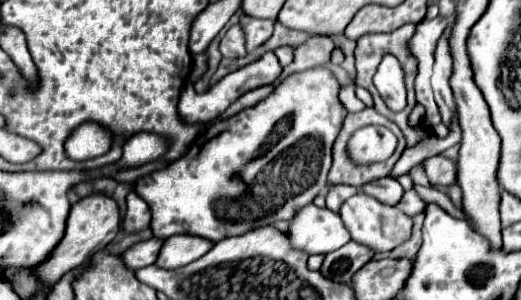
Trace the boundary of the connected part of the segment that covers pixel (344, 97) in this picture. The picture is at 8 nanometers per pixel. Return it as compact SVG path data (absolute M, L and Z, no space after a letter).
M350 85L350 87L342 87L340 101L342 101L342 105L344 105L350 113L358 113L358 111L366 109L366 105L354 95L354 87L352 87L352 85Z

